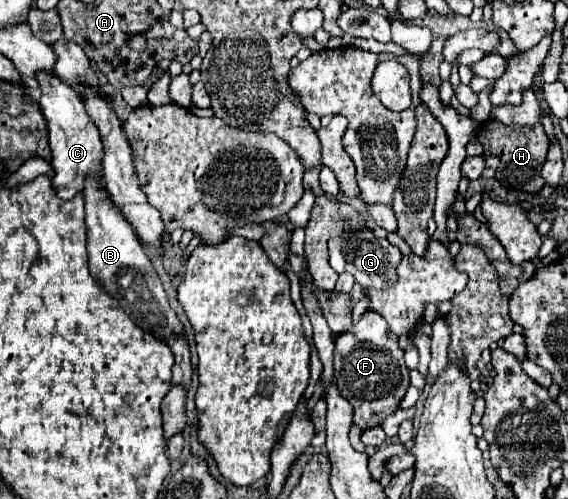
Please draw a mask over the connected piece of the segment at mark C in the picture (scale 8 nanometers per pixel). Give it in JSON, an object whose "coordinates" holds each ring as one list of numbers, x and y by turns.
{"coordinates":[[42,70,38,72,36,80,38,80,40,90,42,90,42,98,38,104,40,104,42,114,46,118,46,124,48,124,48,140,50,140,50,148,52,148,52,166,56,170,56,176,54,176,56,194,62,200,72,200,76,196,76,192,82,192,84,178,88,174,94,178,100,178,100,170,102,170,100,134,84,110,82,98,78,96,78,92,68,82,62,82,56,74,48,74]]}

